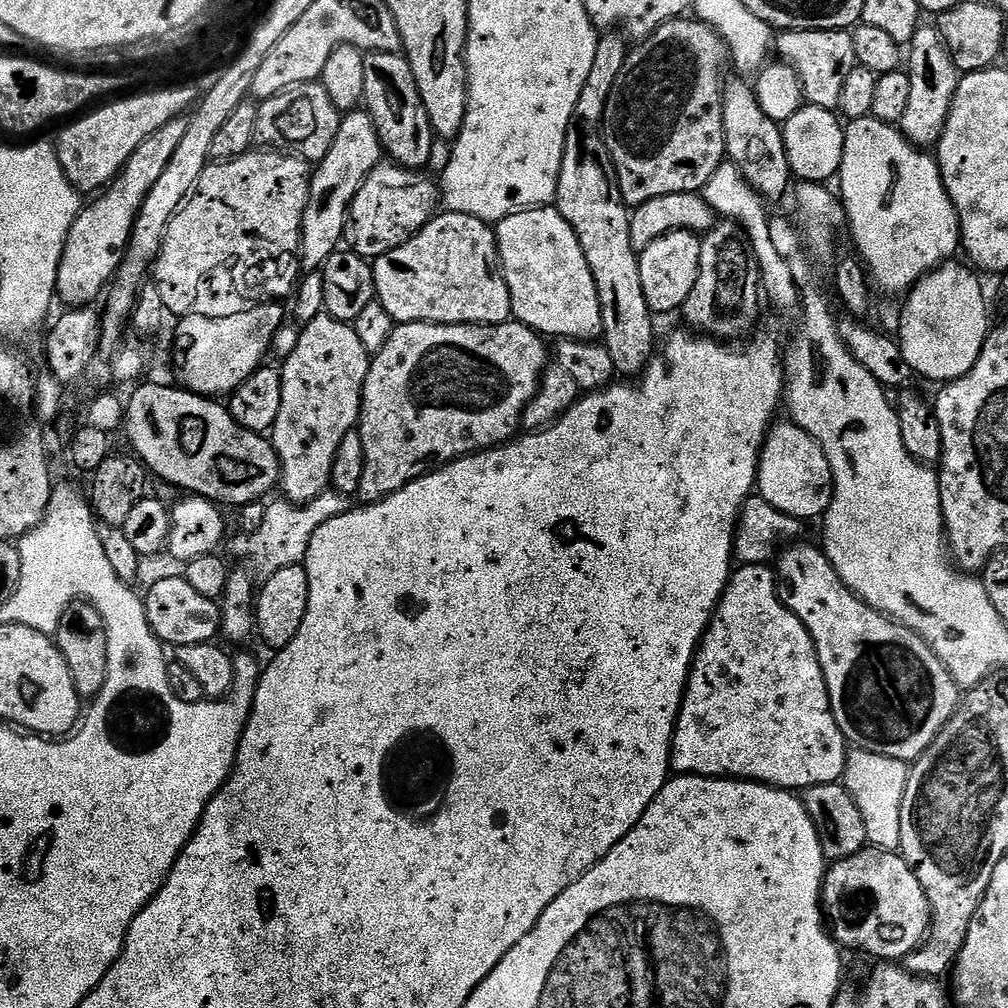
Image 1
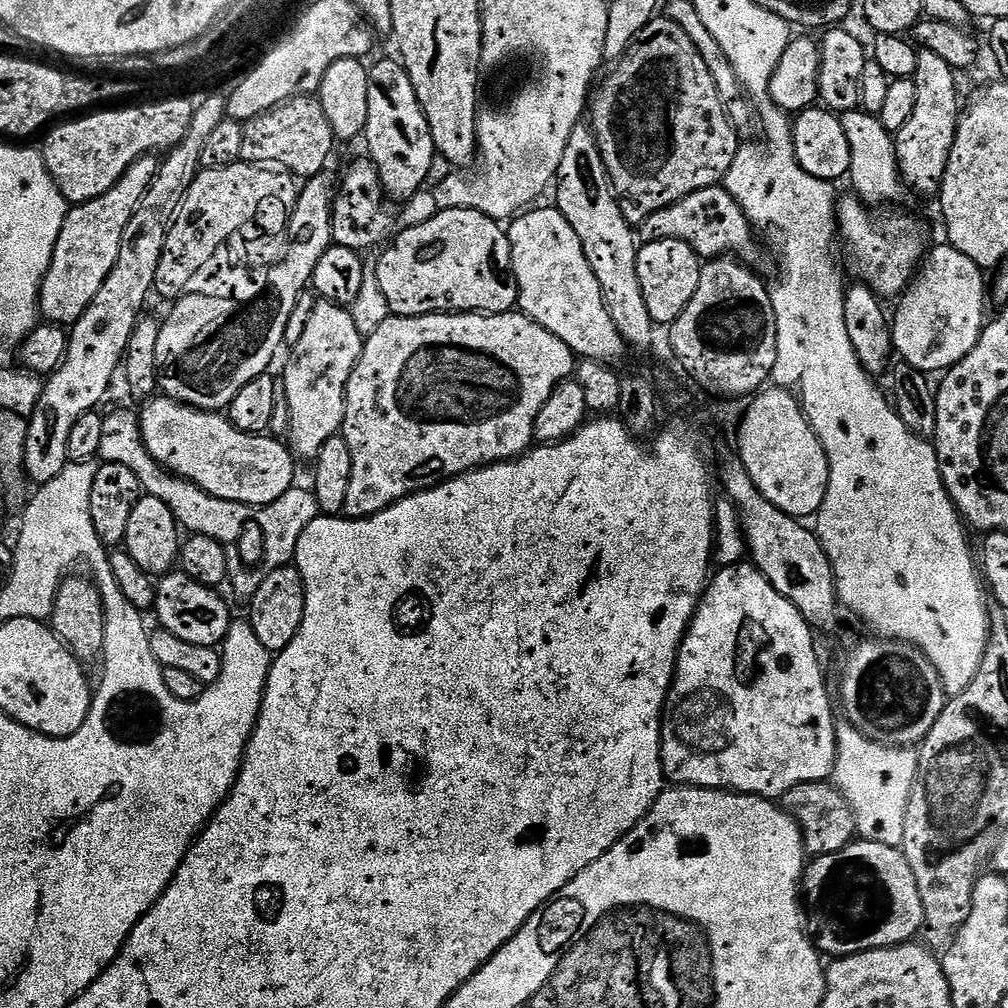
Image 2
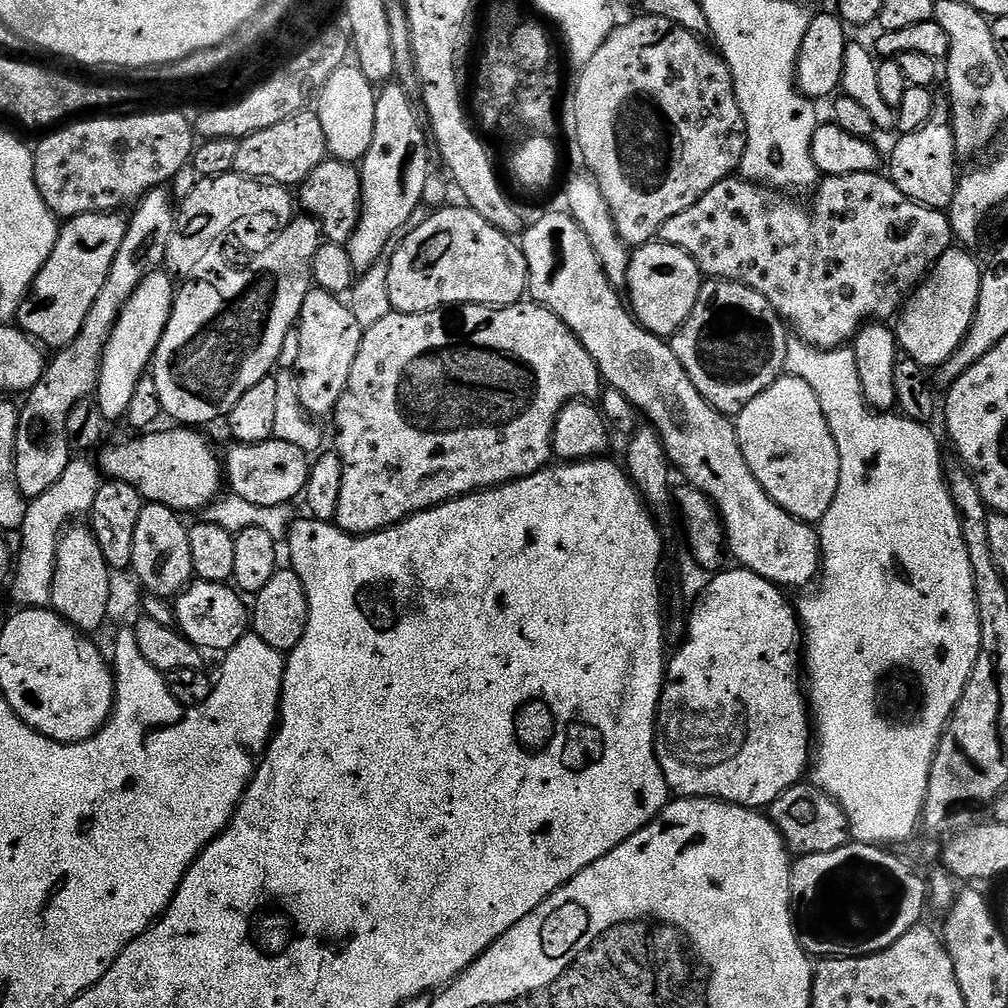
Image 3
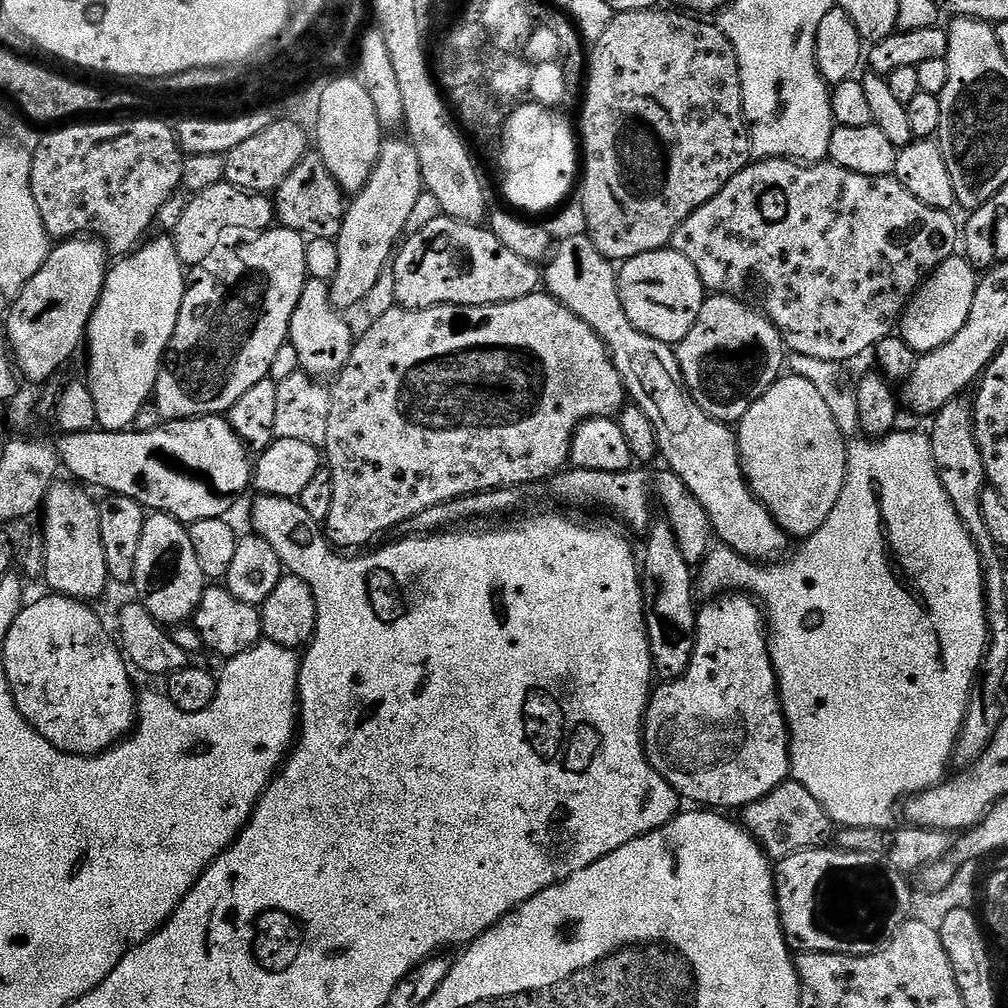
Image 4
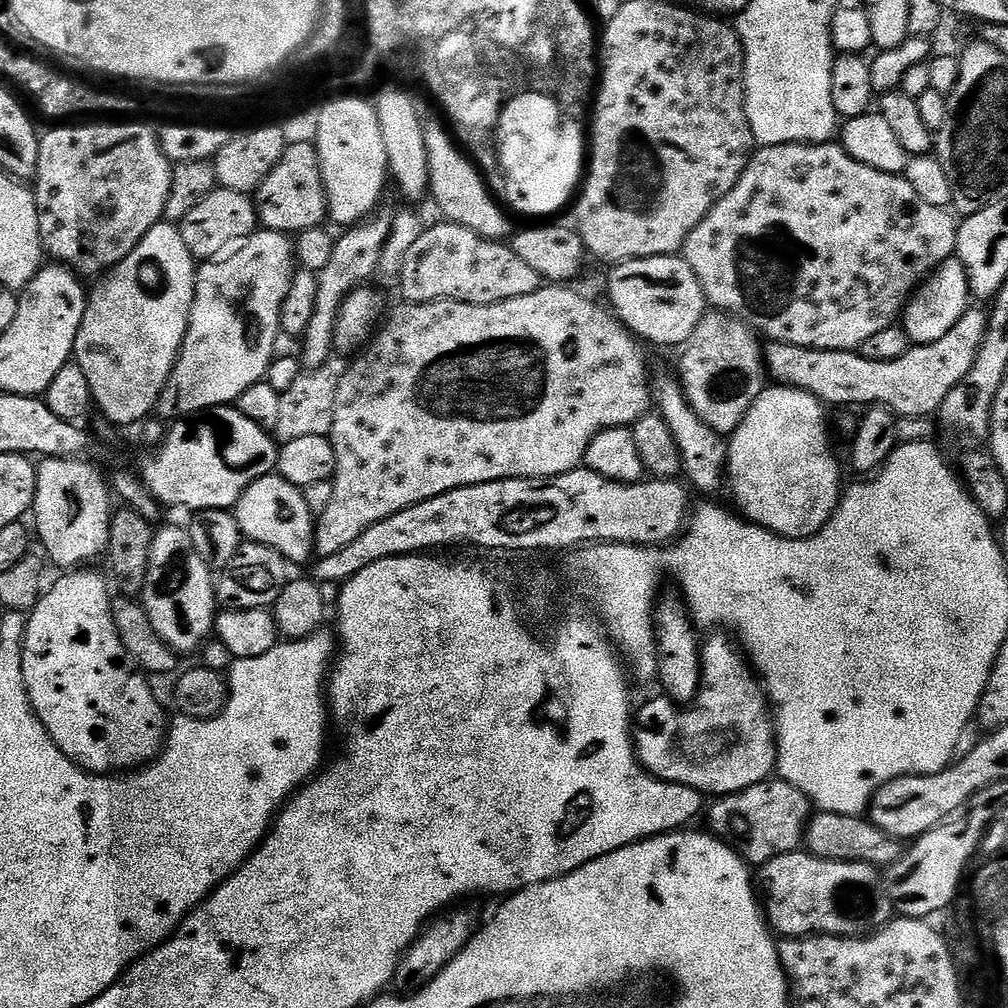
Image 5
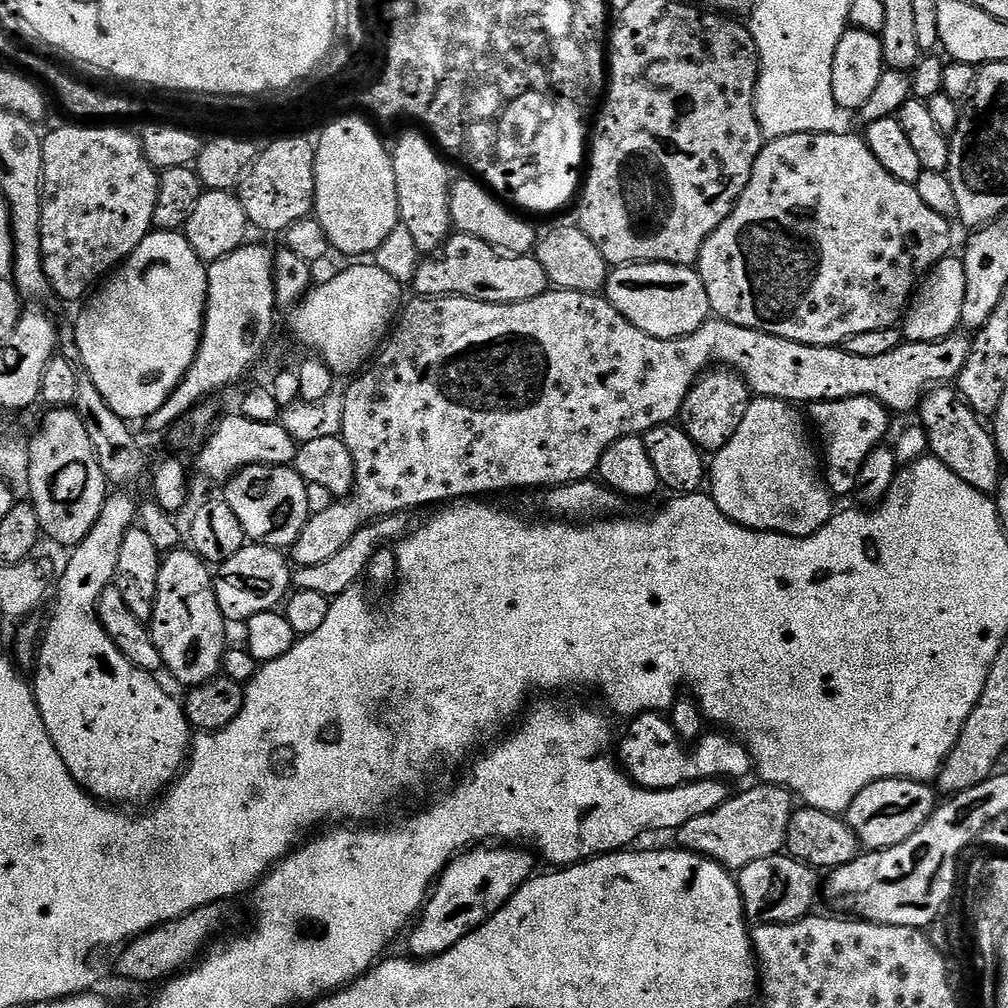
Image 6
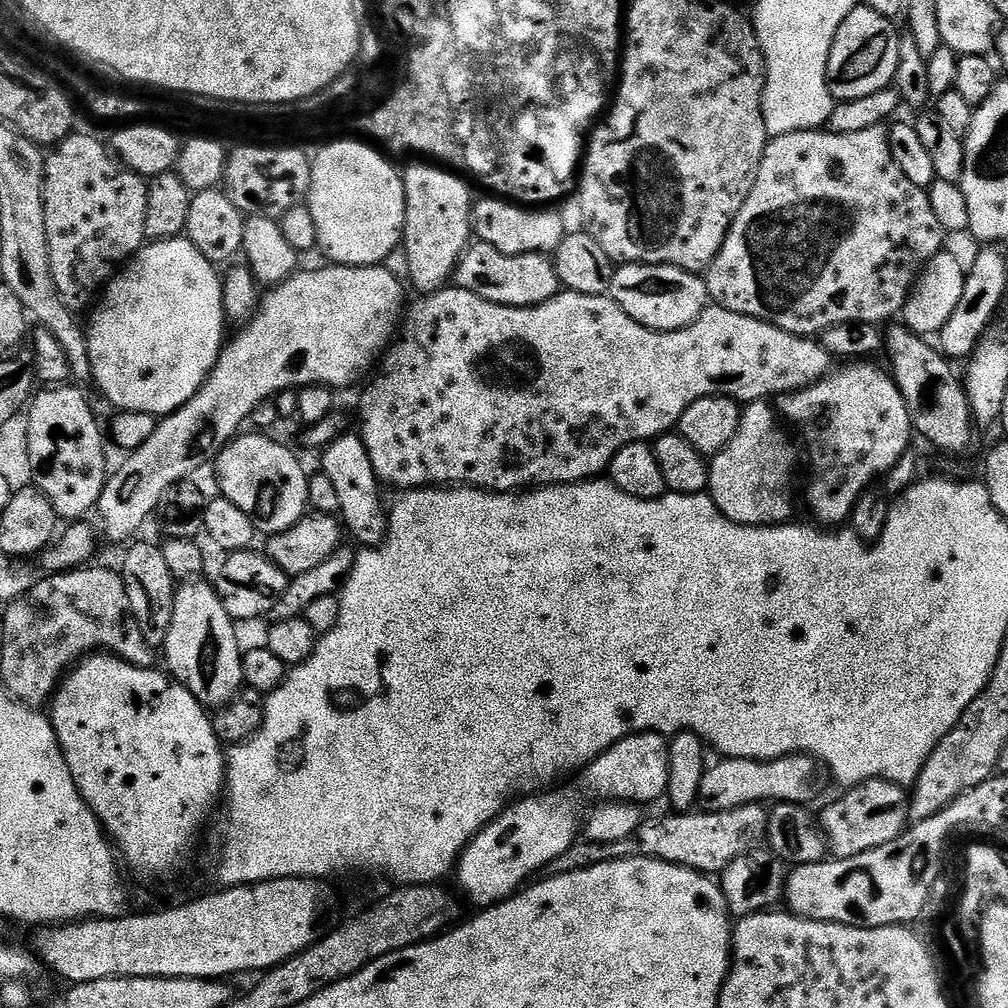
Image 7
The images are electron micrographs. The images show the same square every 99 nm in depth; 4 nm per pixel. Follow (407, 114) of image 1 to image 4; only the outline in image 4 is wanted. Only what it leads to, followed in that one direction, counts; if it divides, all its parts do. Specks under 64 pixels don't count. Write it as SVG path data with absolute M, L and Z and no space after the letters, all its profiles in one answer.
M406 138L385 139L366 186L351 197L342 230L335 239L338 246L338 274L334 274L328 286L332 305L341 310L359 309L363 305L366 294L370 294L370 289L389 267L405 235L404 227L411 222L420 204L420 192L422 196L424 191L424 179L414 146Z

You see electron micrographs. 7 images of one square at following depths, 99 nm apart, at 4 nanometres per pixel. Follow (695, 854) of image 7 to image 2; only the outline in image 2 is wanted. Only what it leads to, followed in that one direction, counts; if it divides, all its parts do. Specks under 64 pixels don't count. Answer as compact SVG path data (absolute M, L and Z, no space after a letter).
M806 782L802 786L794 786L794 790L786 790L786 794L780 797L778 803L783 808L784 813L800 827L800 833L804 839L804 851L809 857L815 858L826 854L834 854L857 839L854 810L850 806L850 802L846 802L846 798L840 793L839 788L831 783Z

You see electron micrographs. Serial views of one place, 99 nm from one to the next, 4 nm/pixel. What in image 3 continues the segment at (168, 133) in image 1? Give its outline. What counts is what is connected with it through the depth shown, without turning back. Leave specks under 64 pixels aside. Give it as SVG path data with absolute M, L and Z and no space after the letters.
M114 211L75 216L57 231L54 250L46 258L38 278L34 278L18 313L18 326L27 336L48 350L65 348L78 338L90 306L94 306L98 294L102 294L102 286L106 286L110 266L114 266L118 246L122 246L127 229L127 219Z

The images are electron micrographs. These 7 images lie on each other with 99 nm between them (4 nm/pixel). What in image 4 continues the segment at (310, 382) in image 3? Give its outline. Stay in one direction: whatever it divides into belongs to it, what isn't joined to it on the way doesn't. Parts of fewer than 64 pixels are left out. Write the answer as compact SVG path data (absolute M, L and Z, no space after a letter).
M309 279L302 286L302 298L294 306L294 318L290 318L289 341L298 350L300 371L313 378L335 378L346 366L352 353L354 335L352 328L344 321L345 313L332 305L329 281Z

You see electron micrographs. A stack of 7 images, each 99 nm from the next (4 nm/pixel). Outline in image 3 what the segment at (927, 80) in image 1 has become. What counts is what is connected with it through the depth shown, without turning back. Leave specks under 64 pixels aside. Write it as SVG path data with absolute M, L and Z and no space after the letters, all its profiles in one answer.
M940 102L932 111L930 122L913 132L903 133L900 141L892 148L892 157L887 157L887 175L914 202L927 208L946 210L954 198L958 171L958 157L956 147L952 144L952 125L948 118L947 103Z

